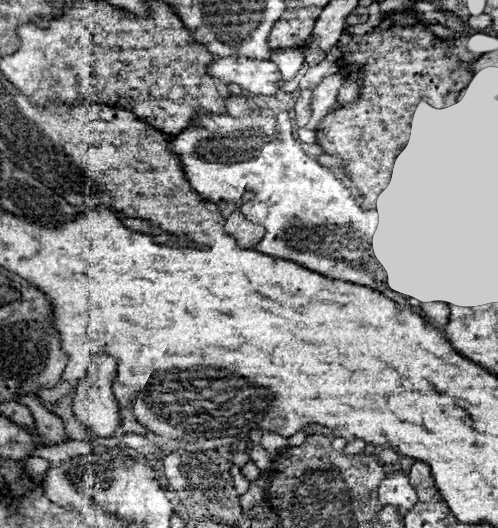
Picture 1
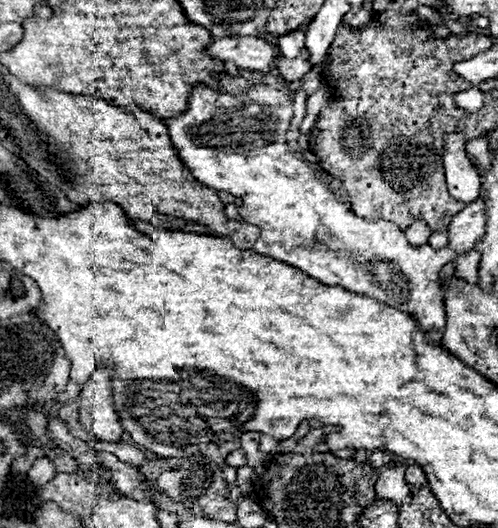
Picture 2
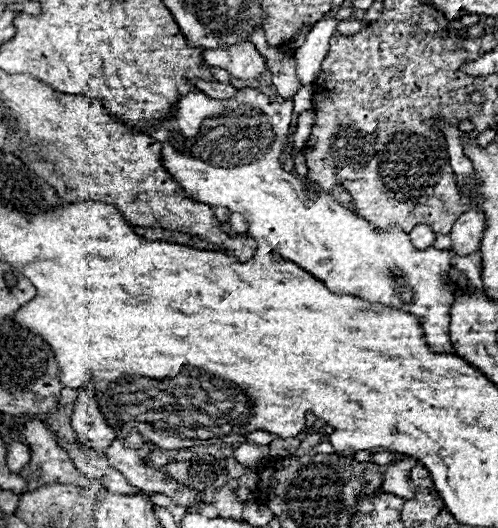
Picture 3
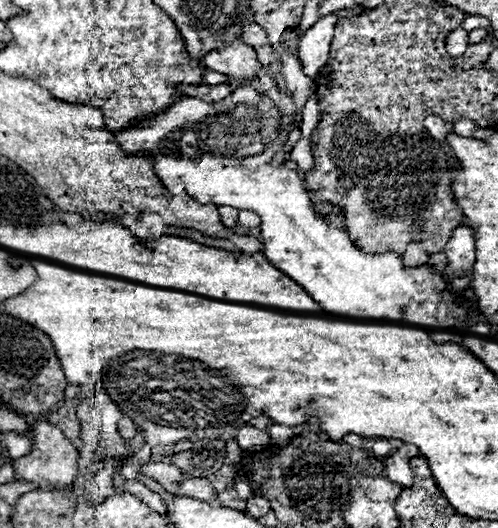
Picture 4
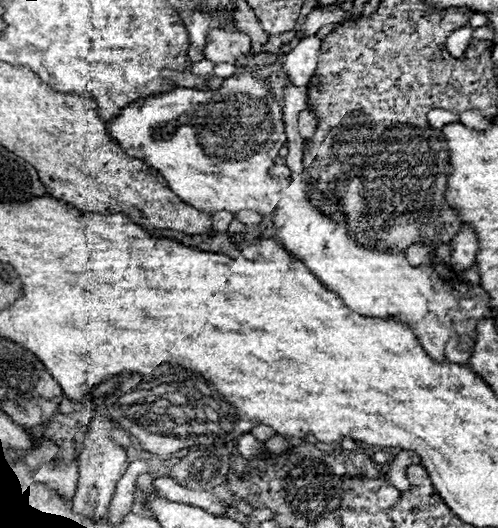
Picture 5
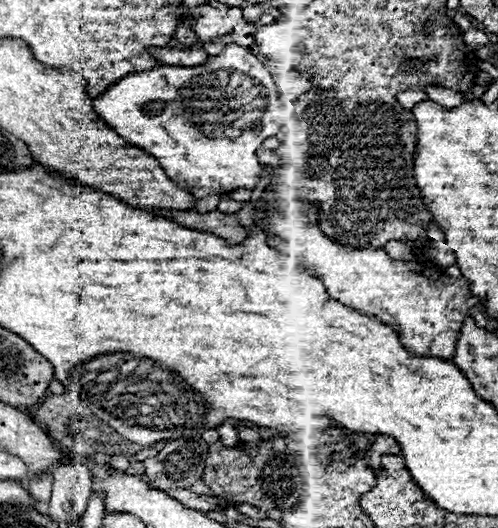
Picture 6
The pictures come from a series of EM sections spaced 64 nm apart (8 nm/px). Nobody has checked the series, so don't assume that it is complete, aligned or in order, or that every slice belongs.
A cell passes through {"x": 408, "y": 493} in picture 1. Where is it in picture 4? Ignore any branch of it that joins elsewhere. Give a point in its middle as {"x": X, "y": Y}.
{"x": 397, "y": 468}

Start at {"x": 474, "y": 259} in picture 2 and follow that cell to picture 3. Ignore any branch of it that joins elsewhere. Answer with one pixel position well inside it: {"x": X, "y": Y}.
{"x": 472, "y": 266}

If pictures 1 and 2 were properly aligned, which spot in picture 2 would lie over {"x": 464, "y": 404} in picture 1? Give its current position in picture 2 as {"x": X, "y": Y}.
{"x": 459, "y": 406}

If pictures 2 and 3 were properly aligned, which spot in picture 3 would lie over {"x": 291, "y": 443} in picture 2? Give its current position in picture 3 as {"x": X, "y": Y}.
{"x": 297, "y": 442}

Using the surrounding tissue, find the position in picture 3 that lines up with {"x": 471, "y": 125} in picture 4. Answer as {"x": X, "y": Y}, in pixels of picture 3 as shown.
{"x": 474, "y": 120}

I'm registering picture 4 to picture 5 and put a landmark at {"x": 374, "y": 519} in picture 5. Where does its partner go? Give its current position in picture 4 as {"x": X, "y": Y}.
{"x": 373, "y": 511}

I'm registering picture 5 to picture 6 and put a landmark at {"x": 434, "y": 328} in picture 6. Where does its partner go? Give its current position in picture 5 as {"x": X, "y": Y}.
{"x": 455, "y": 340}

